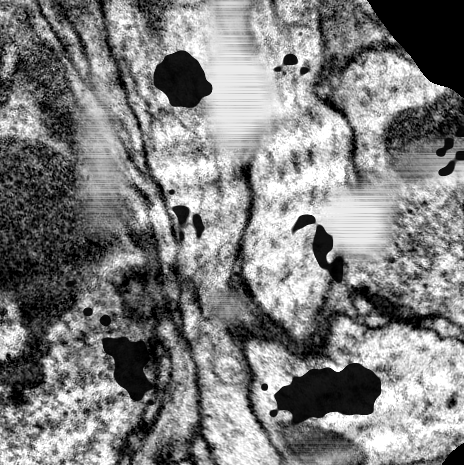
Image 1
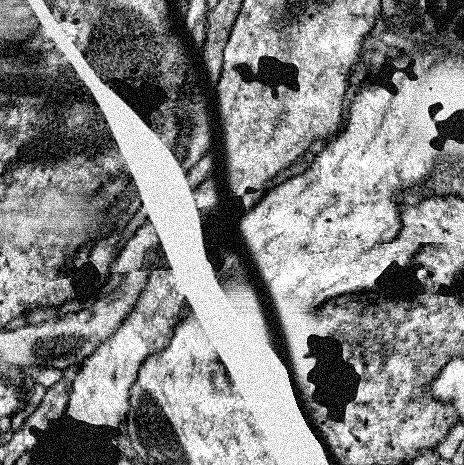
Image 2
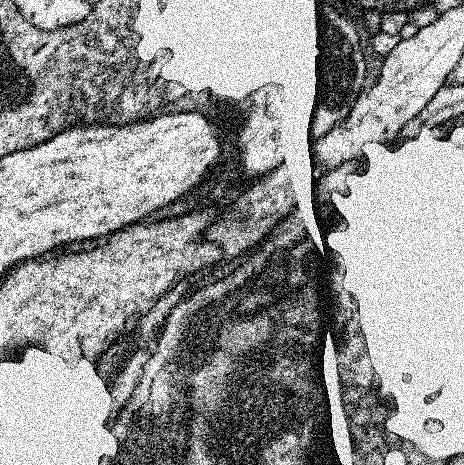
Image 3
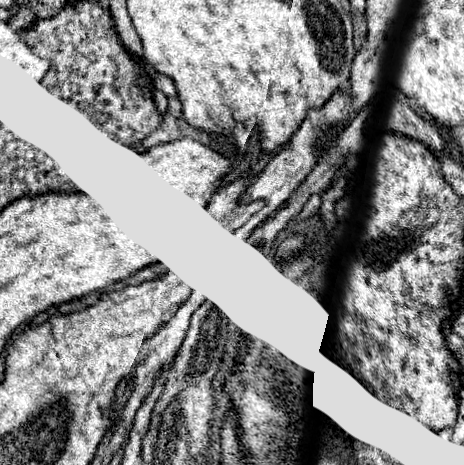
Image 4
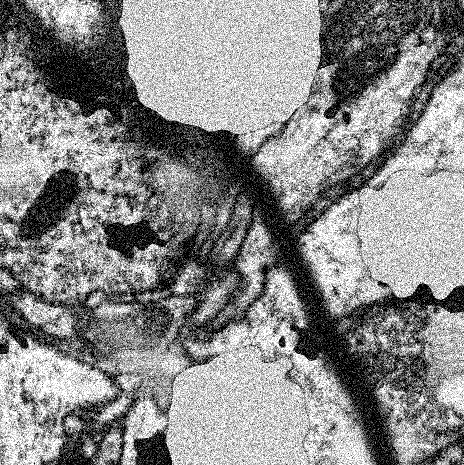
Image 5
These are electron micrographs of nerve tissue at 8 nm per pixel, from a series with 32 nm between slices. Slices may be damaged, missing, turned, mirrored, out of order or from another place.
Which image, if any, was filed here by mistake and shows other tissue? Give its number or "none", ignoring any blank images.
none

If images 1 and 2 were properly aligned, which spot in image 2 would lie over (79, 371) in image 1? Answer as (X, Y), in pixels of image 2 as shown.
(12, 222)

